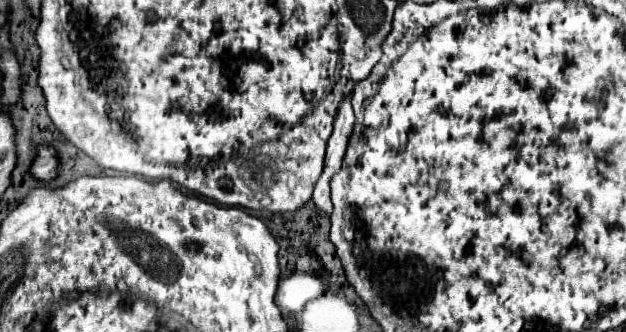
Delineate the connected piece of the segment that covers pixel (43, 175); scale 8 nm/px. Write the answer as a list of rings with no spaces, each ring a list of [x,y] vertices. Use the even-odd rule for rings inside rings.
[[[40,145],[38,151],[36,151],[36,161],[32,165],[32,173],[34,177],[38,179],[52,179],[54,173],[56,173],[56,153],[52,147],[46,147],[46,145]]]

